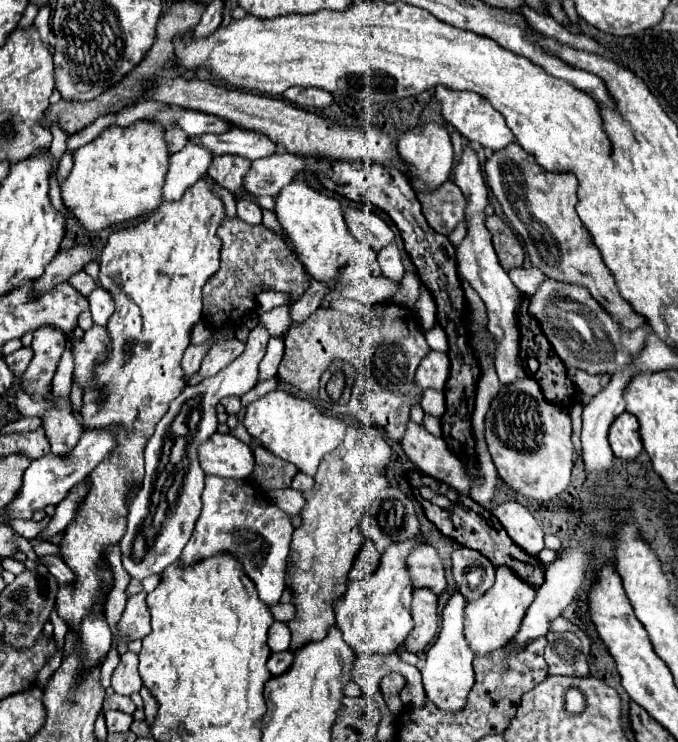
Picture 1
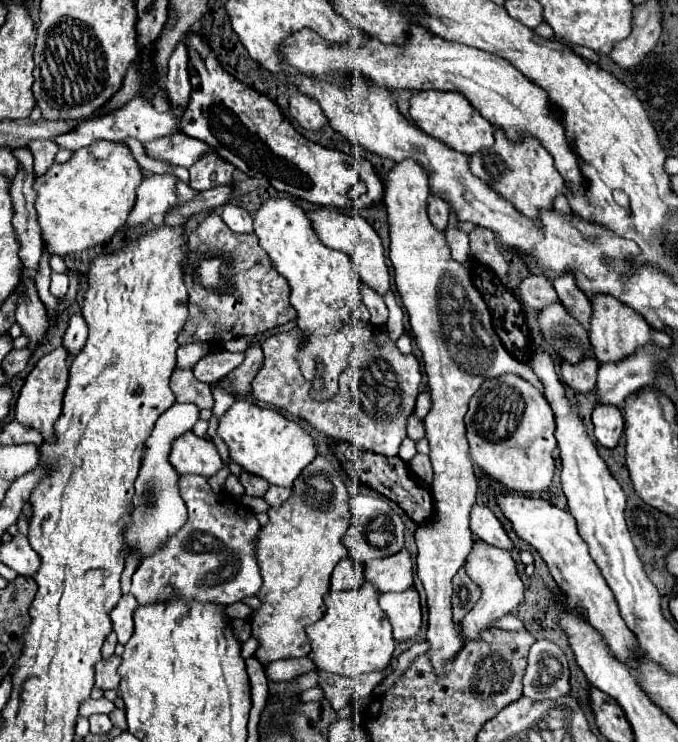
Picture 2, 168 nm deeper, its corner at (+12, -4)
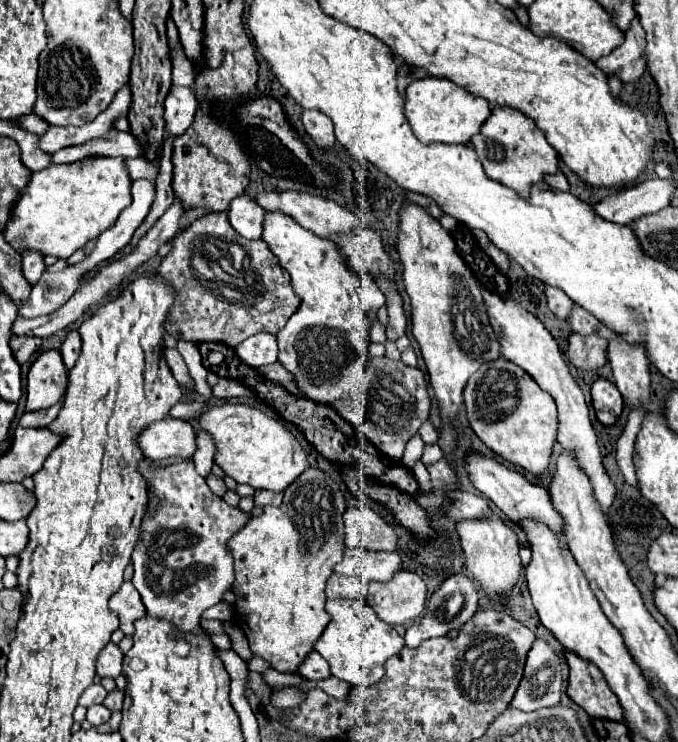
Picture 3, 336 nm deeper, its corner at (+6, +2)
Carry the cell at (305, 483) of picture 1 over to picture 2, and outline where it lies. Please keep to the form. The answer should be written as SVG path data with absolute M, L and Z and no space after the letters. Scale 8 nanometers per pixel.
M270 486L270 490L264 494L264 500L266 500L270 506L280 506L288 496L290 496L290 488Z

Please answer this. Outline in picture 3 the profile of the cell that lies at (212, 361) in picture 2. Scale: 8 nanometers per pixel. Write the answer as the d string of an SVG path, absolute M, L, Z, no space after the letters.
M260 332L254 334L250 338L246 338L242 344L238 344L234 348L236 356L252 366L264 366L264 364L274 364L278 360L278 342L276 342L276 334L268 334L268 332Z

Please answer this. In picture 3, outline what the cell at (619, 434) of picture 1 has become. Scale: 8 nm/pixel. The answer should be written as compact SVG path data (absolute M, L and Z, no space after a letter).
M596 378L594 386L592 386L592 404L594 404L598 420L608 428L616 424L616 420L620 418L620 414L624 410L622 394L618 392L618 388L612 382L608 382L604 378Z

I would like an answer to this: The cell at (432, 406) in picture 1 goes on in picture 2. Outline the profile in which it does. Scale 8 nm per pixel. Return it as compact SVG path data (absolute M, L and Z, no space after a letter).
M416 416L408 418L408 438L414 440L414 442L424 438L424 424Z

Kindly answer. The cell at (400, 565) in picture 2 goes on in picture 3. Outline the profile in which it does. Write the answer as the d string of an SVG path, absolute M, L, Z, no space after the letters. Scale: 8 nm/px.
M344 550L344 558L340 564L334 566L334 572L356 576L366 582L388 582L392 580L400 570L404 570L402 556L398 552L390 554L378 554L378 552L366 552L366 550Z

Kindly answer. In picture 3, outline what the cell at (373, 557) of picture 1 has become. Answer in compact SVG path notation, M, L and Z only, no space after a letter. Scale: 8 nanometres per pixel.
M332 574L328 578L328 586L326 586L326 596L328 598L362 598L366 592L366 582L352 578L352 576L344 576L344 574Z

